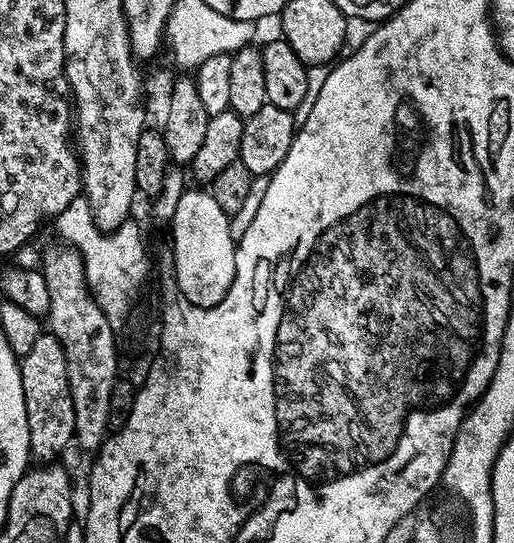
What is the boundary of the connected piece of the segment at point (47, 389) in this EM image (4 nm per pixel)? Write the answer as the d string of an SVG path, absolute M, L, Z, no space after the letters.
M41 332L38 343L27 355L19 358L20 374L22 375L22 391L26 395L26 419L30 423L30 454L37 462L52 463L69 444L73 444L76 436L74 427L74 399L70 399L70 379L68 378L68 364L66 355L58 339L51 332Z

